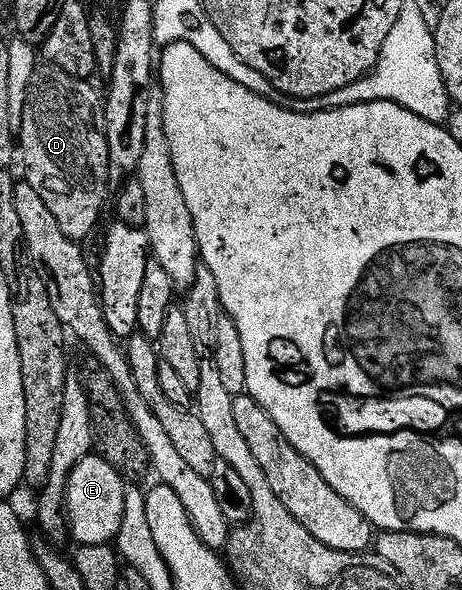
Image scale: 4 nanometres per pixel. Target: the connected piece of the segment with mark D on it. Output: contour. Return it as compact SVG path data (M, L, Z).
M46 63L31 73L31 82L27 85L27 98L23 101L23 122L17 125L17 149L21 154L21 169L25 172L25 180L37 195L41 195L45 207L53 219L57 219L57 227L69 239L83 243L86 237L99 225L99 216L103 213L103 204L108 204L107 185L109 186L109 147L105 139L104 98L91 86L90 80L73 75L65 75L57 67Z

